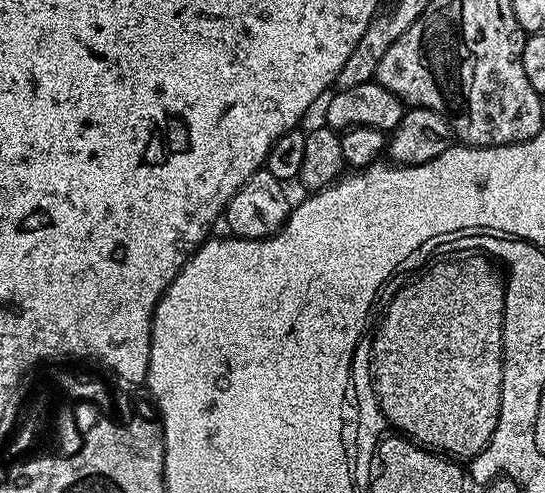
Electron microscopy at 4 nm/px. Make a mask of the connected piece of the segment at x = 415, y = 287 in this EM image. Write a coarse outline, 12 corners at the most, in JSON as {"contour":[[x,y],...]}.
{"contour":[[440,260],[371,343],[385,421],[474,458],[499,421],[506,289]]}

